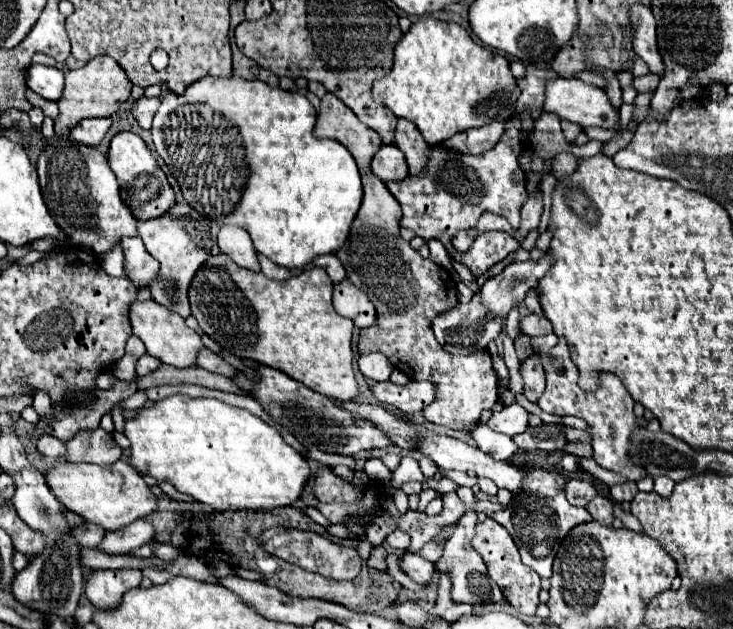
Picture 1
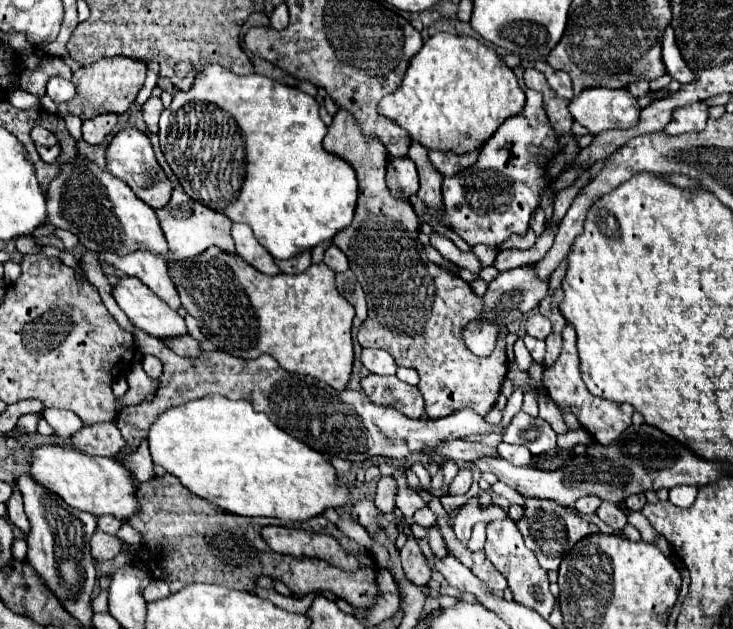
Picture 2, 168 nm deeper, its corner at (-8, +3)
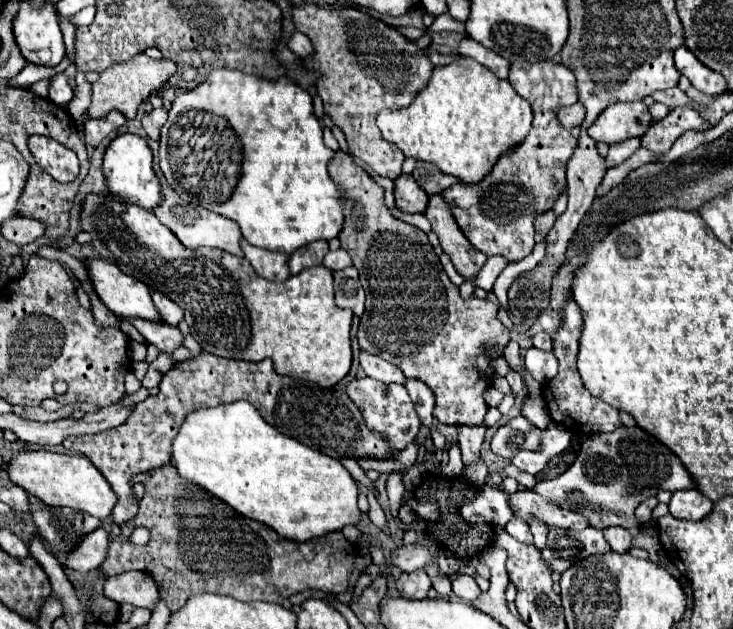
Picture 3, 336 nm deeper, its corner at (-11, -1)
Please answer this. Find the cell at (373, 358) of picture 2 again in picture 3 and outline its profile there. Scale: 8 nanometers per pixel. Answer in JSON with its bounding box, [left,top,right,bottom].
[360,352,404,384]

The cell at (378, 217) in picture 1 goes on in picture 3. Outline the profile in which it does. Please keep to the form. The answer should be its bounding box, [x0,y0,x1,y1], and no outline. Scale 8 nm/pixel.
[328,150,510,424]

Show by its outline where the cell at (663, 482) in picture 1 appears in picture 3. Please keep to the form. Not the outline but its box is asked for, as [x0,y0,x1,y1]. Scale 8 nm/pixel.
[668,488,712,520]

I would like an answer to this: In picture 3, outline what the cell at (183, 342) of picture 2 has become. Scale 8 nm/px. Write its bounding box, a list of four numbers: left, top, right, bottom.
[130,318,184,354]

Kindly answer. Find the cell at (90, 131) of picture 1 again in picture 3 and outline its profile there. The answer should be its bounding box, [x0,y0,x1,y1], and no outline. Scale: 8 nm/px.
[84,110,126,146]

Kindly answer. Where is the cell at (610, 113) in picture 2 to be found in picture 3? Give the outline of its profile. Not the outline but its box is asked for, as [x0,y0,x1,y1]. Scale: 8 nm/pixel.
[588,102,648,142]

